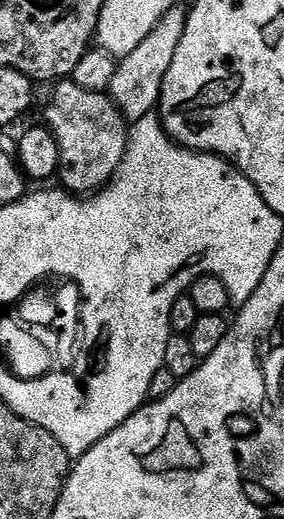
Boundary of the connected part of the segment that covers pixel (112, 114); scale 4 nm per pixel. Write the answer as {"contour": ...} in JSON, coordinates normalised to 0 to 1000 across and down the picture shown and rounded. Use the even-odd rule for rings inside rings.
{"contour":[[[215,154],[180,168],[183,191],[155,212],[151,233],[180,250],[204,277],[211,295],[211,333],[204,351],[222,364],[257,378],[320,378],[366,364],[391,351],[430,316],[430,301],[444,301],[444,277],[458,239],[437,227],[437,218],[380,187],[377,179],[345,173],[306,173],[250,154]]]}

